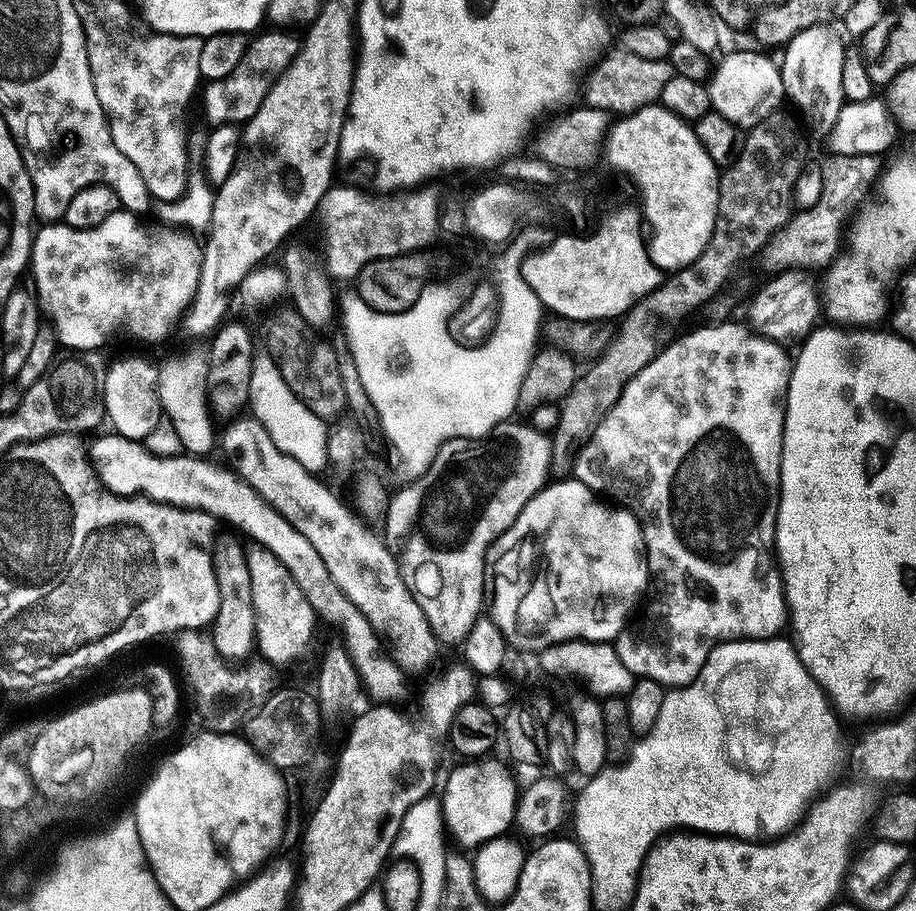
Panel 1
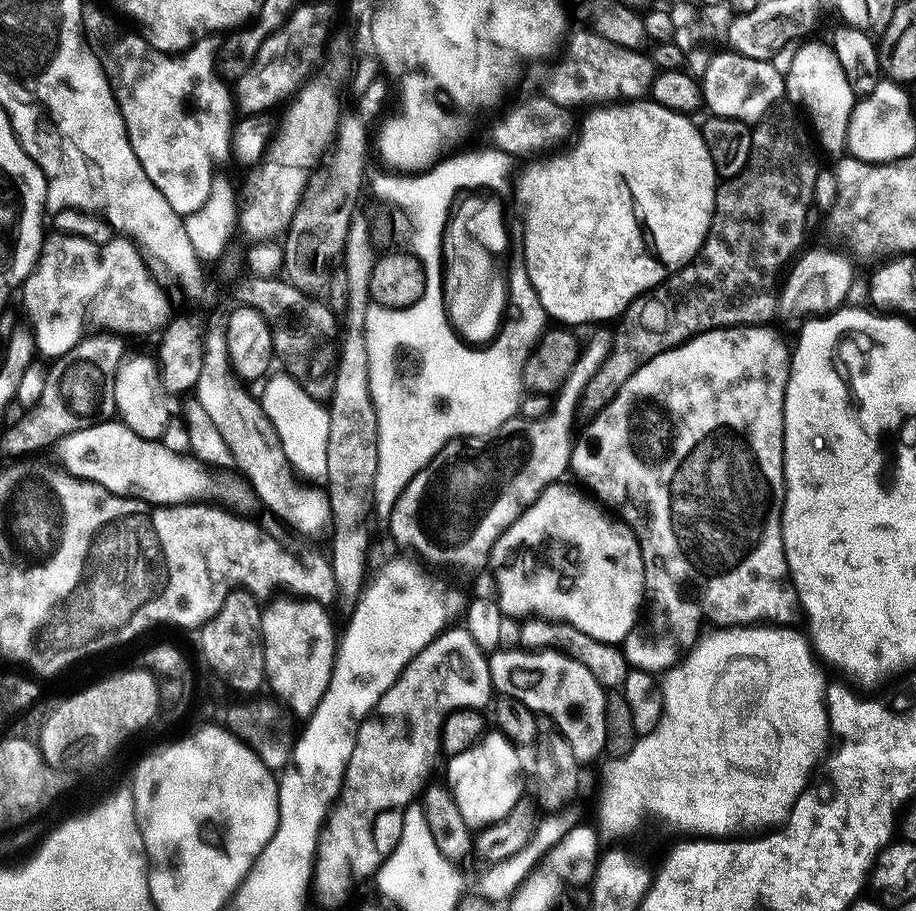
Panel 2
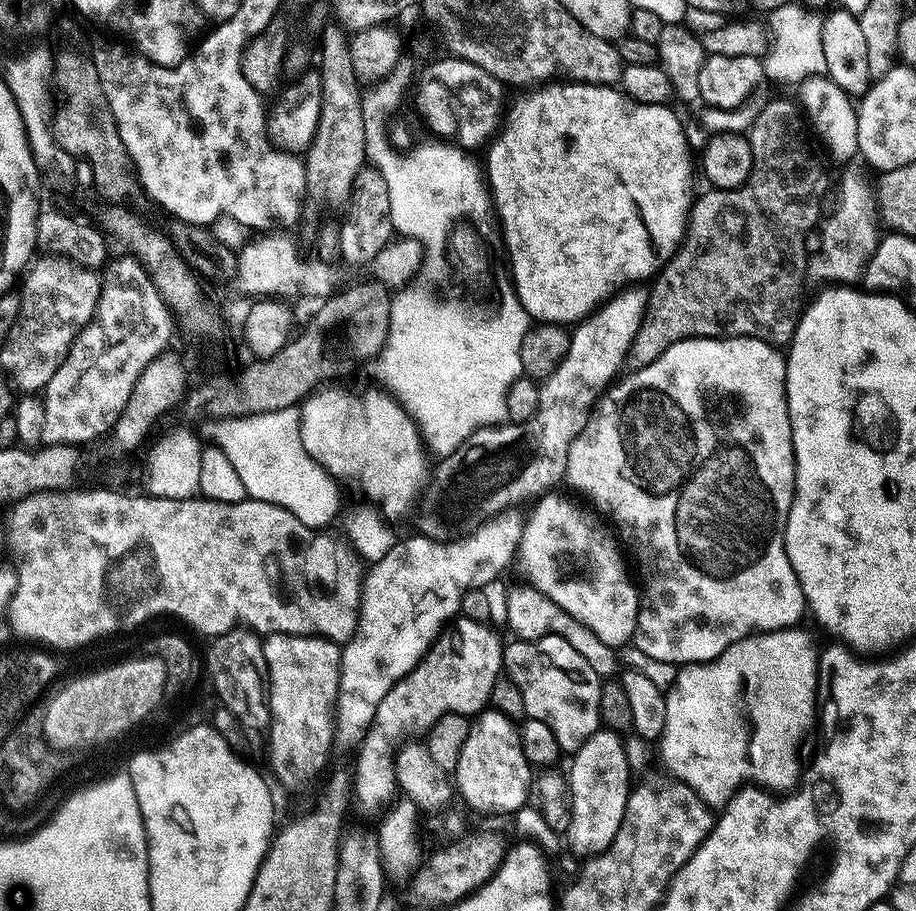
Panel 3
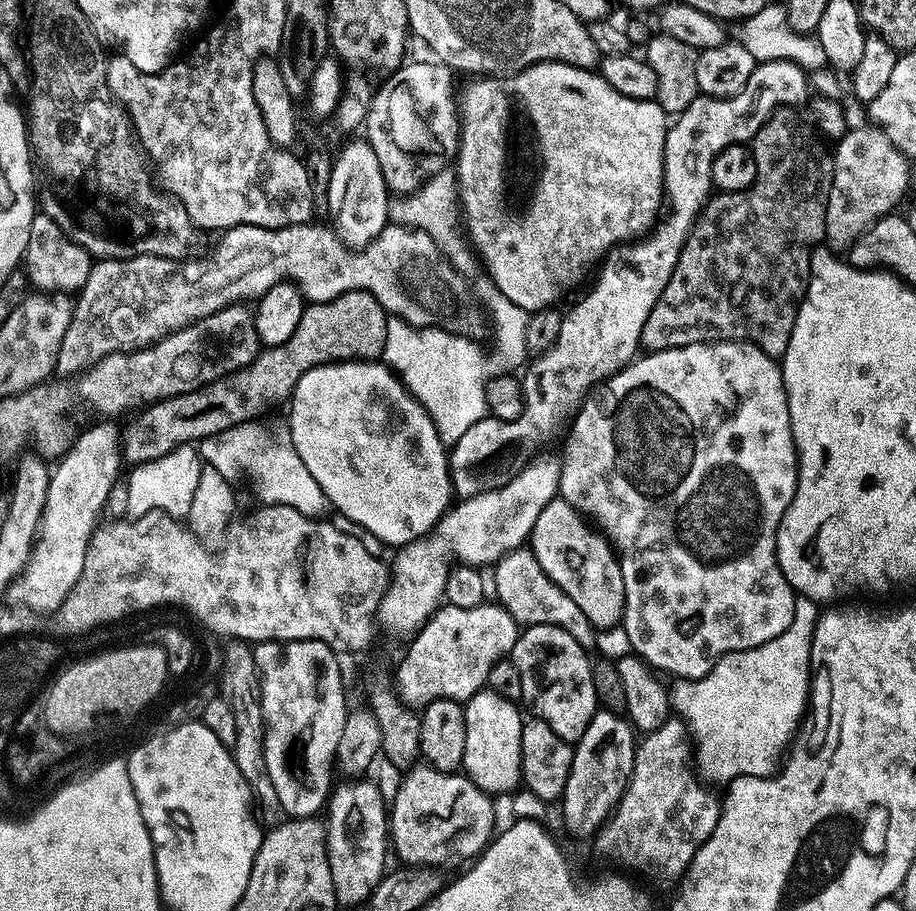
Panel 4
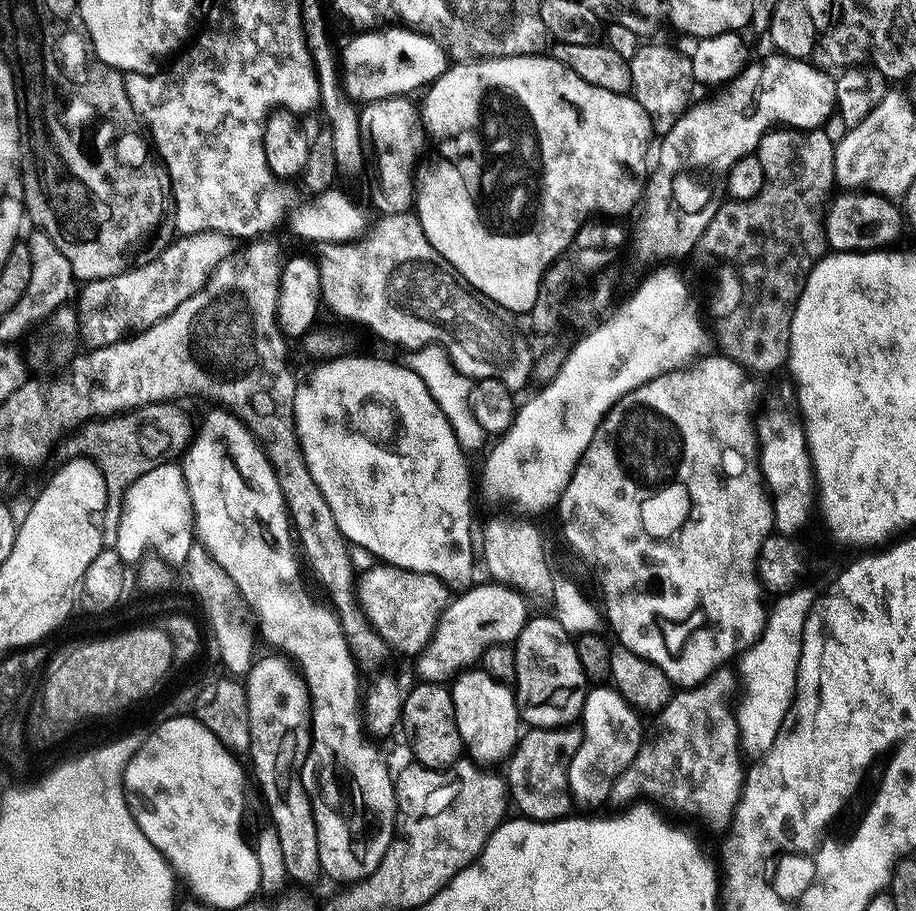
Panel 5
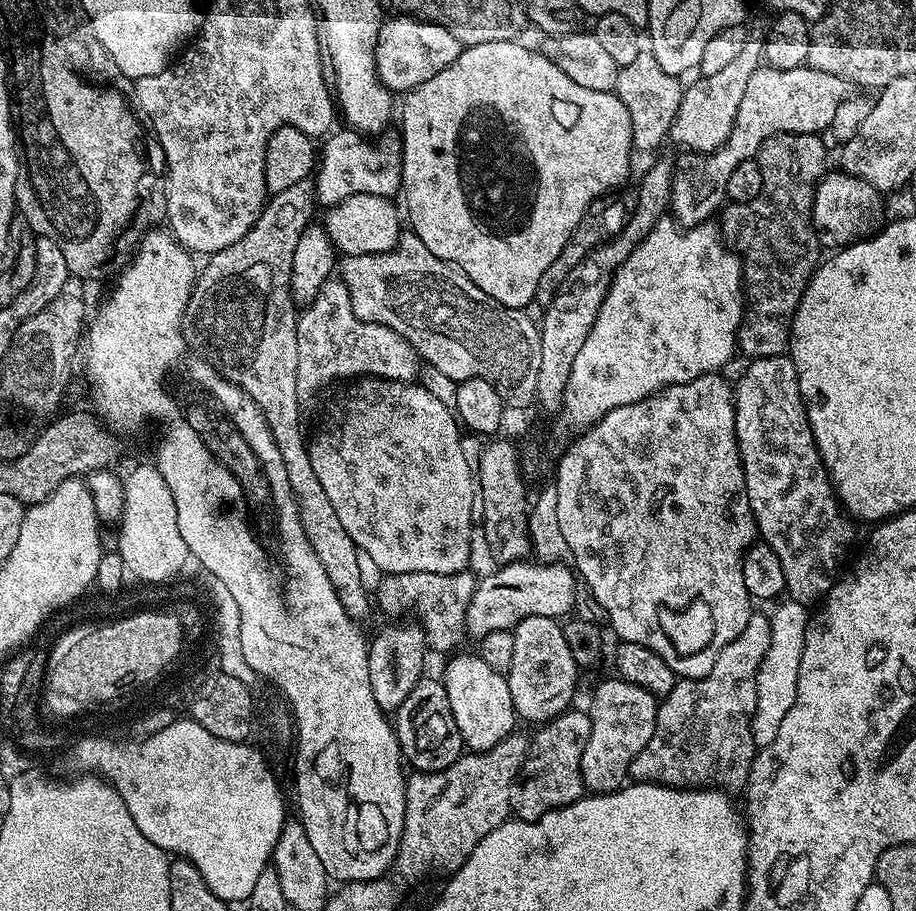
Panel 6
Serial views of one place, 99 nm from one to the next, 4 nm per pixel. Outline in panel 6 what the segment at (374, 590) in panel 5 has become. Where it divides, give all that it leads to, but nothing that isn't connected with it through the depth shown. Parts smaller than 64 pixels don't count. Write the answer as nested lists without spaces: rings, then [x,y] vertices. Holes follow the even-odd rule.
[[[471,571],[455,572],[454,574],[430,574],[429,572],[398,572],[388,574],[383,577],[378,587],[378,595],[380,594],[380,604],[378,600],[378,608],[388,615],[388,618],[404,618],[407,612],[413,612],[415,619],[418,621],[427,643],[436,652],[451,653],[456,643],[459,642],[461,636],[465,635],[466,629],[466,610],[470,606],[470,602],[474,598],[474,590],[476,589],[477,577],[471,576]]]

